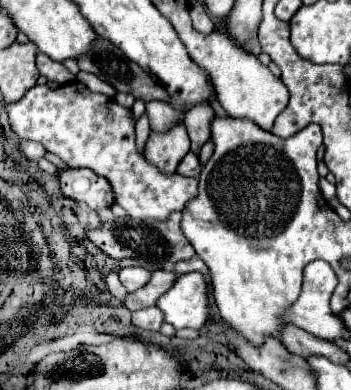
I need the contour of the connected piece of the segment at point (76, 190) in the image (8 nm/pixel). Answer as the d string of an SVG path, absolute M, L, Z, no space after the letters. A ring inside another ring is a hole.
M62 168L58 172L60 188L66 198L88 204L92 210L106 208L114 202L112 188L106 178L86 168Z

